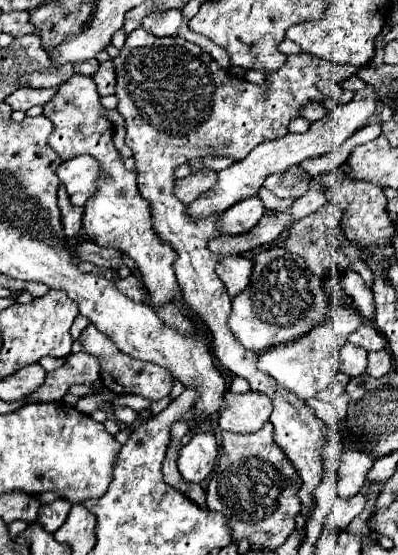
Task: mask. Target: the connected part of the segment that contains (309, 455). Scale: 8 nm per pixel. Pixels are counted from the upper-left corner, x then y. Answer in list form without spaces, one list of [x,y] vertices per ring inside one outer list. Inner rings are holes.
[[[143,27],[129,33],[119,57],[115,57],[113,63],[117,71],[117,111],[125,119],[125,143],[133,151],[137,185],[141,195],[151,203],[155,231],[177,251],[177,261],[173,267],[183,299],[209,327],[213,335],[213,353],[219,363],[237,377],[247,379],[251,391],[263,393],[273,401],[271,423],[275,427],[275,443],[297,467],[301,477],[299,499],[303,501],[303,507],[307,507],[303,511],[311,513],[313,491],[323,479],[321,437],[325,423],[313,415],[305,401],[279,387],[271,375],[259,373],[257,353],[241,347],[241,343],[231,335],[227,327],[231,297],[221,279],[215,275],[215,265],[221,257],[207,251],[207,241],[219,237],[215,229],[219,215],[197,221],[189,219],[185,215],[187,205],[173,199],[173,169],[195,157],[247,157],[259,143],[287,135],[287,125],[299,117],[299,109],[305,103],[319,99],[325,101],[329,97],[337,99],[343,93],[341,83],[359,69],[327,63],[325,59],[315,59],[313,55],[301,53],[289,55],[283,69],[275,75],[267,75],[267,85],[255,85],[235,77],[229,67],[219,67],[199,45],[181,37],[161,39]]]

